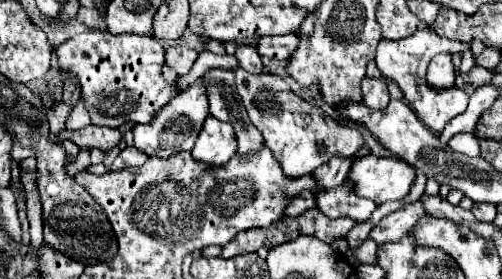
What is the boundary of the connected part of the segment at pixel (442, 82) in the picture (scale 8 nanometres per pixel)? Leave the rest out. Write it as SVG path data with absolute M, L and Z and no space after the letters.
M440 53L440 55L436 55L430 61L430 65L428 65L428 77L426 79L438 91L454 87L456 71L454 71L454 63L452 63L452 53Z

